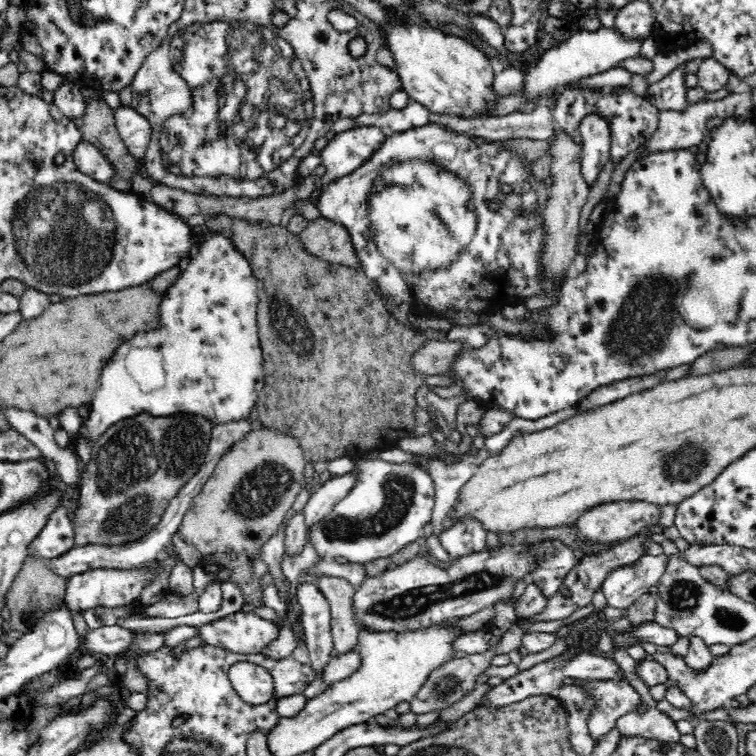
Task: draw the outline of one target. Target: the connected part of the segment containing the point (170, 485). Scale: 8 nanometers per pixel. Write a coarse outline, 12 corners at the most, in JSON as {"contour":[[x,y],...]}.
{"contour":[[142,412],[80,466],[75,546],[158,524],[213,425]]}

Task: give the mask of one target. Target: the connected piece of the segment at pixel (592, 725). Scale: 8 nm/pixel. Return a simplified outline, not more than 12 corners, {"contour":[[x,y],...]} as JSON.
{"contour":[[575,680],[598,708],[589,735],[600,744],[617,720],[646,708],[626,680]]}

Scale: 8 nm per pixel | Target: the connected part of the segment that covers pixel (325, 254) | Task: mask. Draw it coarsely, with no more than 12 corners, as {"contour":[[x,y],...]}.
{"contour":[[321,216],[299,234],[318,258],[363,271],[351,234]]}

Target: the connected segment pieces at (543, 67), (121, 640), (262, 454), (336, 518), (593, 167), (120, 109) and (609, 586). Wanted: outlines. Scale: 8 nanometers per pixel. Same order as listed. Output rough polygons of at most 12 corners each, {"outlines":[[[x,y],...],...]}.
{"outlines":[[[613,28],[574,32],[524,68],[537,97],[636,57]],[[130,627],[89,628],[82,638],[90,653],[120,656],[134,644]],[[294,438],[225,452],[178,538],[264,606],[254,560],[302,490]],[[353,458],[309,533],[322,558],[388,558],[430,523],[423,464]],[[598,109],[580,120],[582,177],[591,187],[611,159],[612,124]],[[119,104],[115,126],[136,160],[151,141],[148,118]],[[665,554],[616,568],[602,591],[624,612],[658,583]]]}

